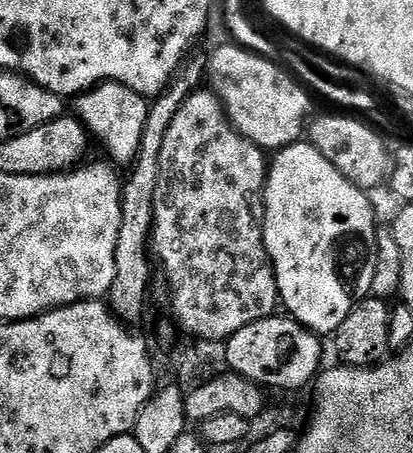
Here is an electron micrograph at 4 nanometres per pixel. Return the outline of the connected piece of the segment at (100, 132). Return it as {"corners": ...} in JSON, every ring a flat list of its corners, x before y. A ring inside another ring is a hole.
{"corners":[[99,83,98,86,77,96,73,103,73,114,78,122,97,142,98,139,102,142,103,149,111,155,109,158,115,164,133,164,140,149,140,137,144,137,144,121,148,121,150,103,147,96,136,93,136,89,128,89,128,85]]}

